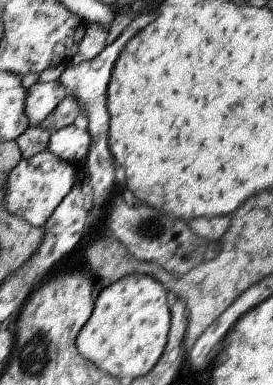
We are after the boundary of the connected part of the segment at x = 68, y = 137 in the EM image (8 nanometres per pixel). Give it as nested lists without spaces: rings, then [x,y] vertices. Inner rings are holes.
[[[71,124],[50,134],[47,150],[59,159],[76,165],[87,158],[90,143],[90,133]]]

